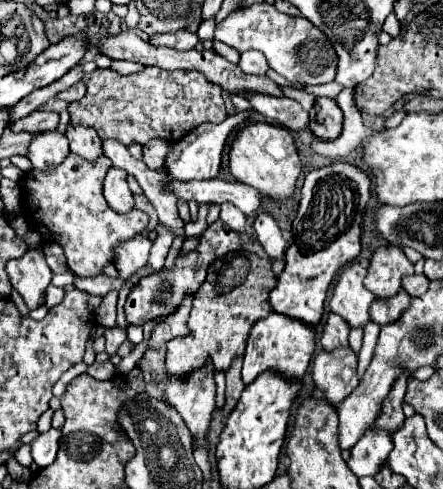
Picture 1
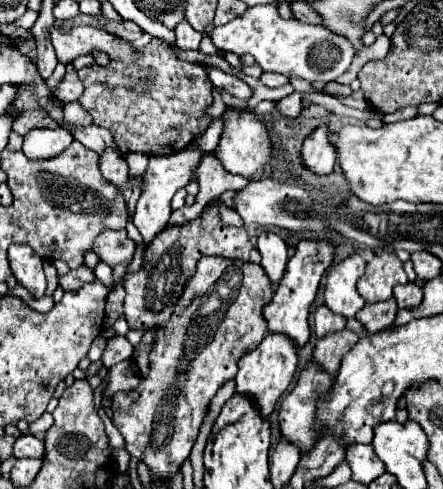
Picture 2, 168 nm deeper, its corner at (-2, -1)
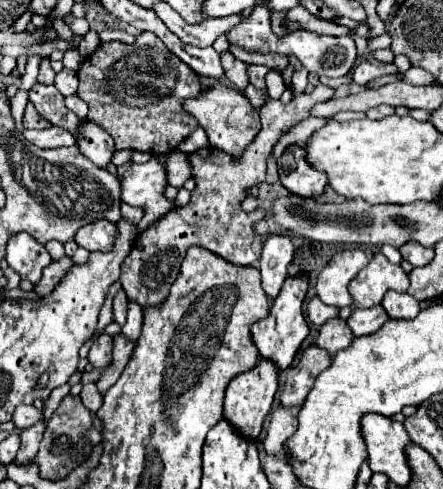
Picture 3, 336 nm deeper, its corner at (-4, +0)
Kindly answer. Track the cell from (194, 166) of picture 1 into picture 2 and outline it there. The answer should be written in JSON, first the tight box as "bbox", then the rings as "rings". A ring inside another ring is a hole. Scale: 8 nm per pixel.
{"bbox":[133,145,203,243],"rings":[[[189,145],[187,149],[175,155],[151,155],[149,157],[149,165],[143,173],[141,197],[135,205],[135,215],[133,215],[133,223],[143,235],[145,243],[149,243],[163,227],[167,227],[169,217],[171,217],[171,197],[175,195],[177,189],[185,187],[189,181],[195,179],[195,171],[201,159],[203,159],[203,153],[193,145]]]}

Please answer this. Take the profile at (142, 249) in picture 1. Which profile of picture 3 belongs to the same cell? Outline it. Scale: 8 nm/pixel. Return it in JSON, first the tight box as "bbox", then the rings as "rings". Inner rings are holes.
{"bbox":[75,220,117,252],"rings":[[[105,220],[83,226],[75,236],[75,242],[81,248],[87,248],[89,252],[109,252],[115,246],[115,240],[117,240],[117,226]]]}

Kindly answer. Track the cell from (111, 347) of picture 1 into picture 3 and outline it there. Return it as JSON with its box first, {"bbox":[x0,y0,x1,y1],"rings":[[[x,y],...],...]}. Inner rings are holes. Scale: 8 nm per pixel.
{"bbox":[113,290,127,324],"rings":[[[119,290],[119,294],[115,296],[115,300],[113,300],[113,320],[117,322],[117,324],[125,324],[125,320],[127,320],[127,296],[125,296],[125,292],[123,290]]]}

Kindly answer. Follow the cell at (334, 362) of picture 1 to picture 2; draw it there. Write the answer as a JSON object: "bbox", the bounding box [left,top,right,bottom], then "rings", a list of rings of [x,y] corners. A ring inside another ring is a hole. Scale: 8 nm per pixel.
{"bbox":[313,329,359,373],"rings":[[[343,329],[343,331],[335,331],[331,335],[325,335],[321,339],[317,339],[317,345],[313,349],[313,359],[327,369],[329,373],[337,373],[339,363],[343,359],[343,355],[347,351],[351,351],[351,347],[359,341],[357,333]]]}

